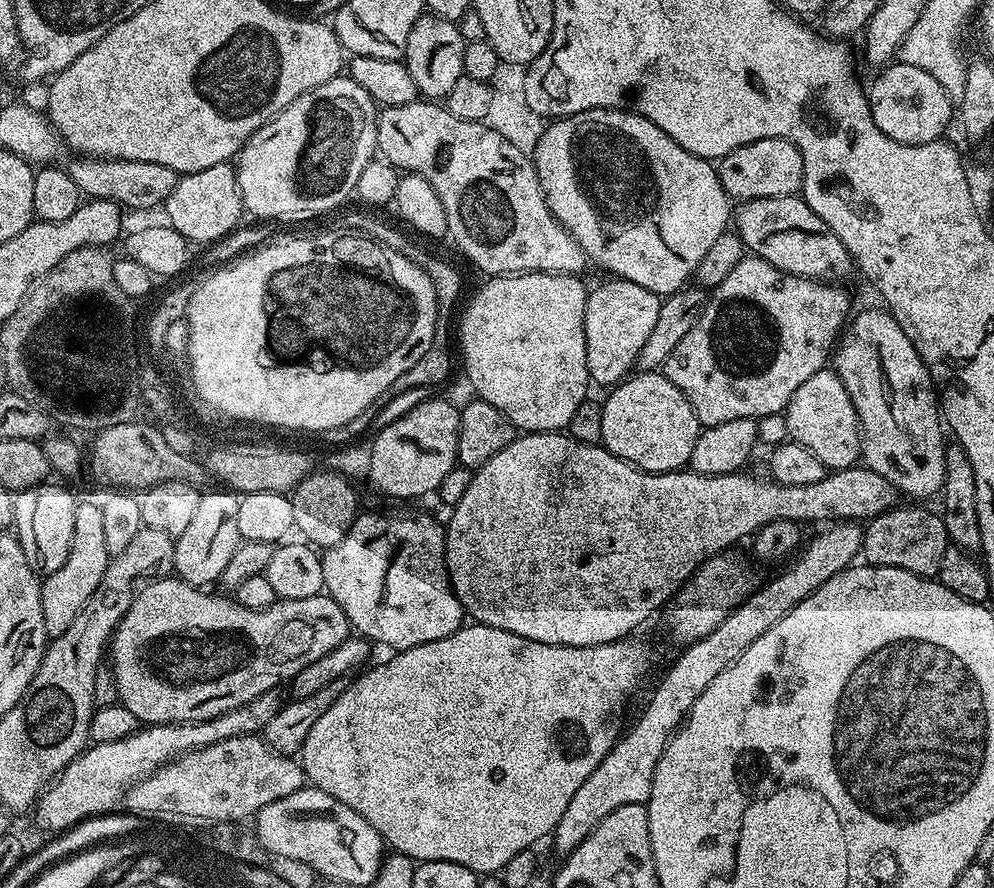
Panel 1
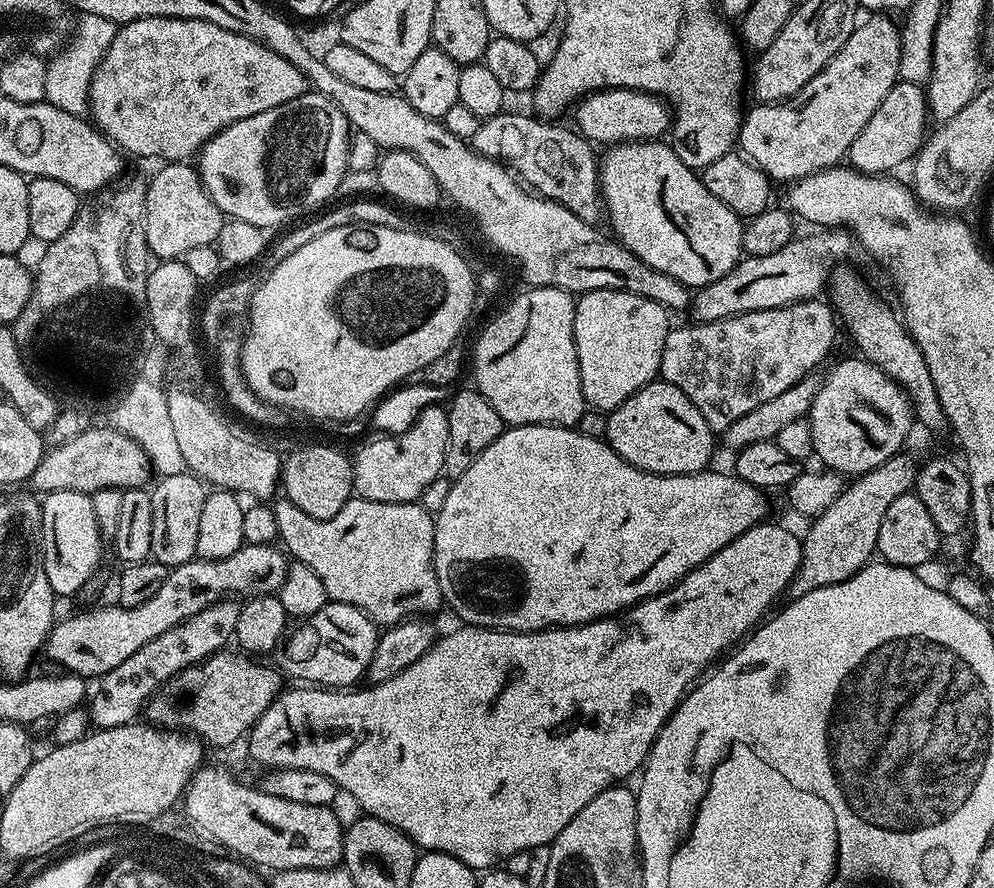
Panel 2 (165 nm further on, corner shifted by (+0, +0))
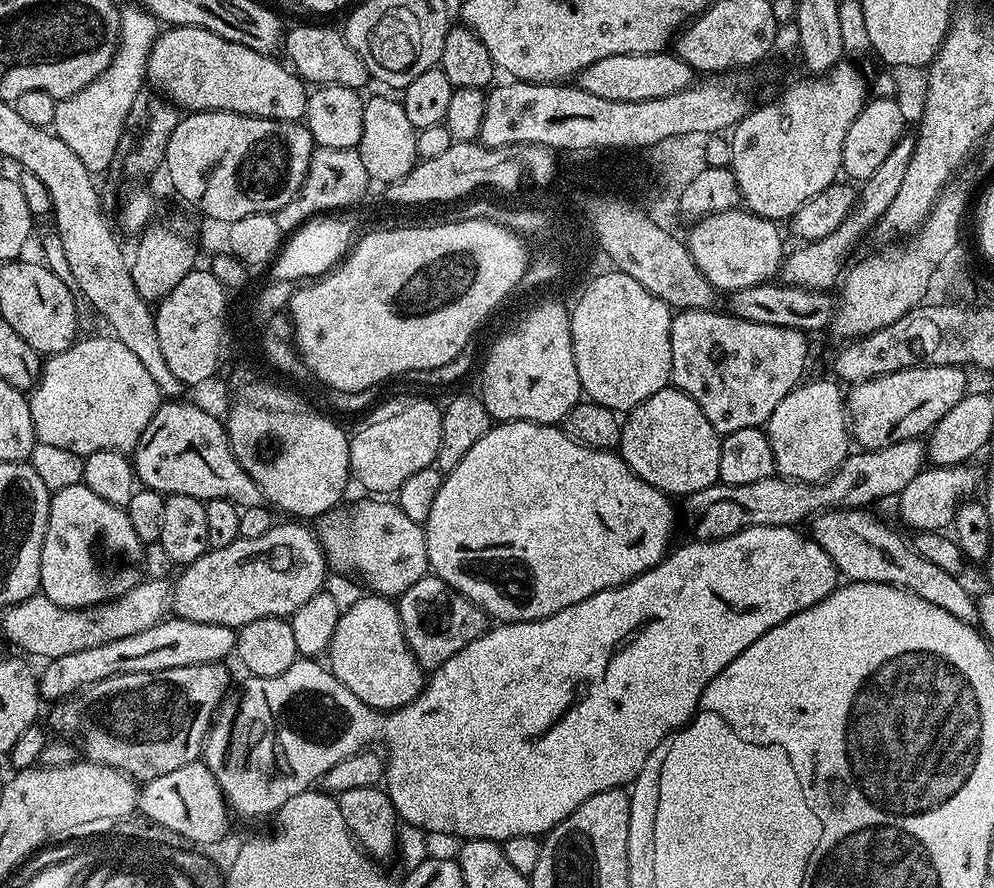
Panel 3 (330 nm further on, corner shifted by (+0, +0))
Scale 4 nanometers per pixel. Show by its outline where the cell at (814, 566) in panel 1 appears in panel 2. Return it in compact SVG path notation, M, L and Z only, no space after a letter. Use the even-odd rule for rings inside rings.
M901 450L896 455L890 457L882 466L874 470L864 472L855 477L840 492L836 501L822 515L815 517L808 528L808 533L803 533L800 549L804 557L800 559L800 568L796 571L796 577L788 585L787 595L795 598L802 594L810 594L810 590L821 588L822 586L834 586L838 582L846 582L858 570L862 570L877 555L876 543L878 542L878 529L882 527L882 518L886 514L887 508L894 503L894 498L909 495L913 491L916 477L918 475L918 463L912 456L907 456L907 451Z

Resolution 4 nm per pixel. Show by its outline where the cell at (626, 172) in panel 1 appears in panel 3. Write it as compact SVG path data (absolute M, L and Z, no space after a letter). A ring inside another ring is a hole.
M733 210L716 212L693 224L696 225L686 235L686 243L698 270L702 270L713 288L725 293L737 292L777 279L786 255L784 240L776 229L777 221L755 216L747 210Z

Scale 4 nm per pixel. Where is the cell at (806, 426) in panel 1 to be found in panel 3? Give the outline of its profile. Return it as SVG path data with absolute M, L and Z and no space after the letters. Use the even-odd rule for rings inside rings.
M930 366L898 370L861 384L851 385L846 392L846 407L851 435L861 449L885 448L894 442L915 440L931 433L941 420L970 391L963 367Z

